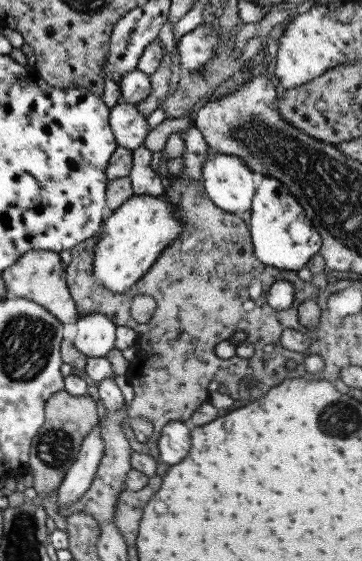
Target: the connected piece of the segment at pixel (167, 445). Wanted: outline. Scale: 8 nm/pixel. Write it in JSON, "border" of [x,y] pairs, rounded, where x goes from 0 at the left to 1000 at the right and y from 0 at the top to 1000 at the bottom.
{"border":[[[470,750],[453,758],[434,781],[439,820],[459,827],[492,827],[514,816],[525,802],[525,766],[519,756],[497,750]]]}

